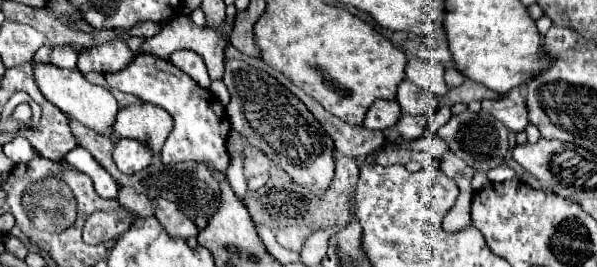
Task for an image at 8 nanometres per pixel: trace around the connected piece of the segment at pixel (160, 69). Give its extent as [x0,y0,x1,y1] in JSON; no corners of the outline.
[106,54,230,172]

